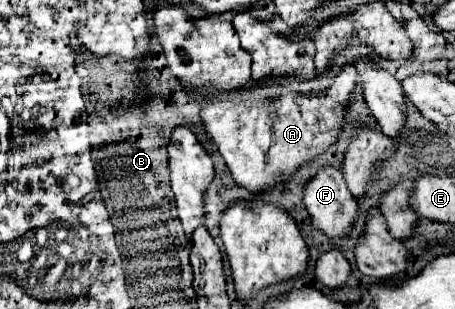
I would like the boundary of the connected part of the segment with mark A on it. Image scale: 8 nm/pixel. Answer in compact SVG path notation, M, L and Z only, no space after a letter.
M345 64L333 78L333 84L315 94L291 92L283 84L277 84L281 88L277 98L251 100L249 88L223 92L221 100L203 102L201 122L205 134L217 144L219 154L225 158L235 182L251 194L259 194L277 182L285 182L295 168L335 144L343 108L351 100L355 82L355 70Z

